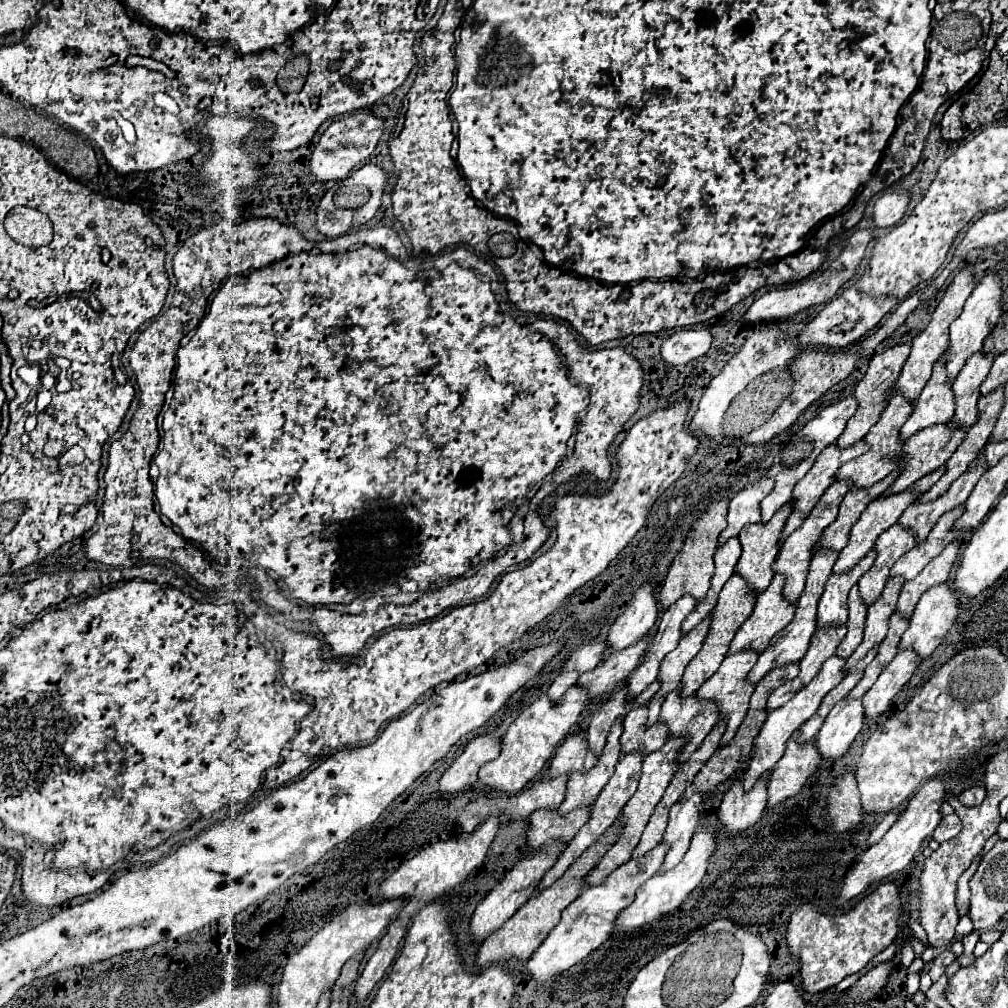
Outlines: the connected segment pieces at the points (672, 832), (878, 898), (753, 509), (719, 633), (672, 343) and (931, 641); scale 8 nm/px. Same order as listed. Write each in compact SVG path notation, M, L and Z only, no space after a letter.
M693 794L687 800L677 802L669 812L669 824L665 830L665 844L669 844L669 852L665 856L665 862L661 870L671 870L681 862L685 852L689 850L691 836L695 832L695 826L699 824L699 814L703 810L703 794Z
M895 882L879 884L875 892L843 914L821 914L815 904L799 906L787 924L787 946L793 956L801 958L803 988L813 994L823 992L837 986L845 976L863 970L869 960L873 960L895 940L901 914L899 888Z
M759 478L755 484L749 484L747 488L743 488L729 504L729 512L727 512L727 528L723 530L719 544L727 542L729 538L737 536L741 532L741 528L749 522L759 522L761 520L761 500L773 490L775 480L773 478Z
M733 574L727 580L727 584L723 586L723 590L719 592L719 600L717 600L717 606L713 610L713 620L711 620L709 634L705 638L705 644L703 644L701 652L691 660L691 664L687 666L687 670L683 674L683 680L681 680L683 692L681 694L695 694L701 688L701 684L705 682L705 678L709 678L717 672L717 666L725 660L725 654L729 650L729 644L731 644L735 632L749 618L749 614L755 608L755 602L757 602L757 594L745 584L745 578L741 578L739 574Z
M707 328L675 332L661 346L661 356L669 364L687 364L699 356L705 356L711 348L713 334Z
M947 582L933 586L915 606L911 624L903 634L899 648L913 648L921 658L931 656L943 636L951 630L957 612L959 598L953 594L951 586Z

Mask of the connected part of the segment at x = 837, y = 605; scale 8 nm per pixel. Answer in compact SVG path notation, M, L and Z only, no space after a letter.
M869 550L863 560L859 560L849 572L845 574L831 574L825 592L819 600L817 624L819 626L837 626L847 622L847 596L849 590L859 582L859 578L873 566L877 558L875 550Z

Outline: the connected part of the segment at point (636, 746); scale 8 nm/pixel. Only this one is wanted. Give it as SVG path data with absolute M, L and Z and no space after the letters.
M639 706L633 708L627 716L625 716L625 732L621 736L621 750L623 754L629 754L633 750L643 750L643 754L651 754L655 750L659 750L669 732L667 726L663 722L655 722L653 726L647 726L647 706Z

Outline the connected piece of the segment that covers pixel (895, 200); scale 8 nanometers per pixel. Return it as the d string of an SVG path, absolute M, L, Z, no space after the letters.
M887 192L875 202L875 214L873 220L879 228L895 226L907 212L909 206L909 194L899 194L899 192Z

